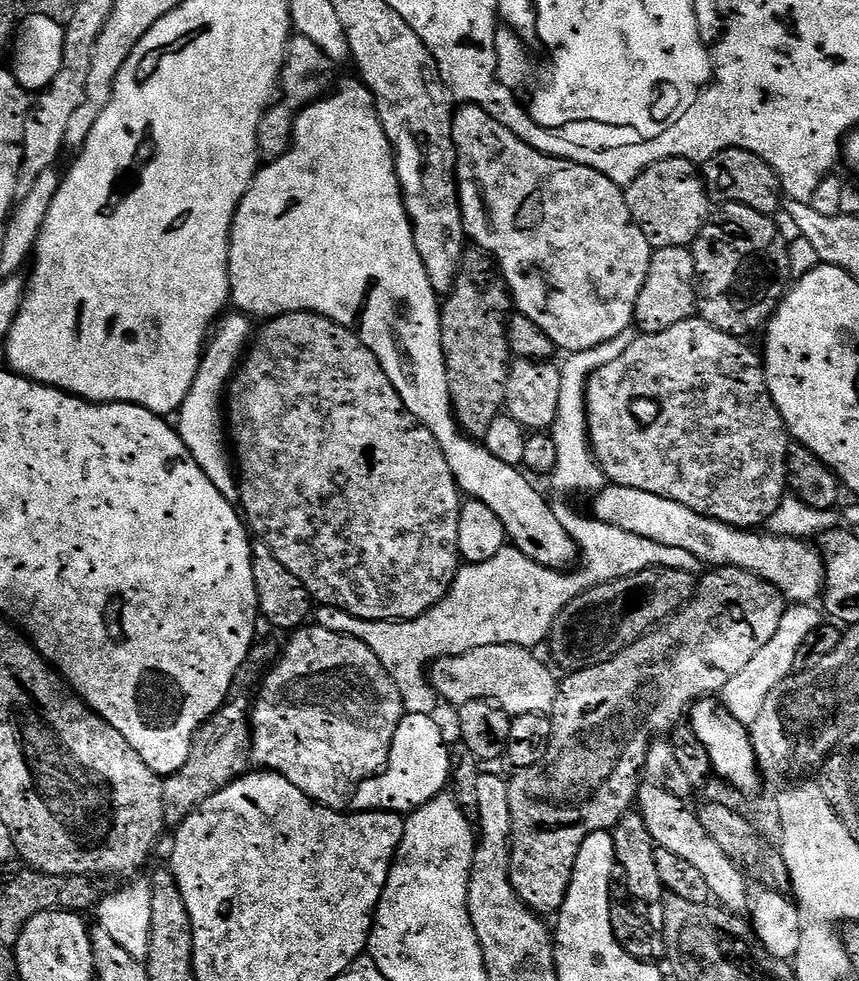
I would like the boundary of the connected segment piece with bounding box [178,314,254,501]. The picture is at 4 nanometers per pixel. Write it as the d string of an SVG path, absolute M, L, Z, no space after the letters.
M225 314L215 325L204 355L200 357L194 386L190 386L190 394L186 394L186 402L182 402L178 413L178 431L186 450L190 450L202 474L206 474L210 482L214 482L218 494L230 501L235 501L238 496L238 476L230 459L229 445L226 443L226 420L222 415L222 401L226 396L228 381L232 379L254 335L253 321L247 315L235 315Z

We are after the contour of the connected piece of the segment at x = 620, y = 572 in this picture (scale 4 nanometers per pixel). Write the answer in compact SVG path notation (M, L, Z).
M562 506L556 508L556 517L572 536L572 543L578 549L579 563L580 560L584 563L584 568L577 567L571 574L542 566L526 558L526 554L518 549L506 546L494 554L490 562L464 564L457 572L451 590L431 610L418 618L399 622L359 620L348 612L337 612L335 608L320 606L314 612L315 623L326 630L334 630L343 636L353 636L366 642L390 678L394 678L402 694L405 713L430 716L437 711L438 697L432 689L426 669L442 657L461 656L478 646L495 644L513 644L535 649L536 644L543 645L547 641L557 614L587 588L615 582L647 568L673 568L693 574L701 571L700 560L694 558L694 554L686 554L686 550L658 546L658 542L638 538L638 534L618 530L588 514L579 516Z

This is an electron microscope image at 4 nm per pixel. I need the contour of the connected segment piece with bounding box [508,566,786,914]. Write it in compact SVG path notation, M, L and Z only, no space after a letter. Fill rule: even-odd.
M716 566L705 571L699 577L696 593L692 595L691 600L679 612L674 613L663 626L653 628L642 639L630 647L624 648L610 661L604 662L600 666L588 667L586 670L578 670L565 675L559 681L556 701L550 713L552 733L550 734L550 746L546 750L546 758L542 758L542 762L538 766L519 769L515 773L516 777L511 777L508 780L510 818L512 819L512 889L520 895L520 901L524 905L537 914L559 913L572 881L572 871L576 865L578 850L582 850L582 842L586 842L586 838L595 832L611 832L619 820L637 803L637 792L642 783L646 754L652 741L661 734L671 733L672 729L683 721L680 720L683 716L685 719L686 713L696 701L711 697L713 694L719 694L726 686L726 682L730 682L730 678L734 678L734 674L741 672L753 660L754 654L758 654L758 650L762 650L762 646L766 646L766 642L770 642L770 638L774 638L774 633L778 630L778 622L782 622L785 607L784 595L760 576L741 568Z

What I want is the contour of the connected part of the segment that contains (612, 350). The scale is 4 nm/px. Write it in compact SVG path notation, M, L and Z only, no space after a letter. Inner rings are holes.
M631 331L618 334L610 342L602 342L602 346L594 346L594 350L582 350L563 357L564 364L559 365L562 387L558 394L558 414L550 429L557 451L557 465L550 475L550 481L560 492L589 492L595 494L605 487L606 477L600 465L592 457L592 448L588 442L588 411L586 410L586 390L588 380L606 362L617 356L620 349L630 346L634 339Z

